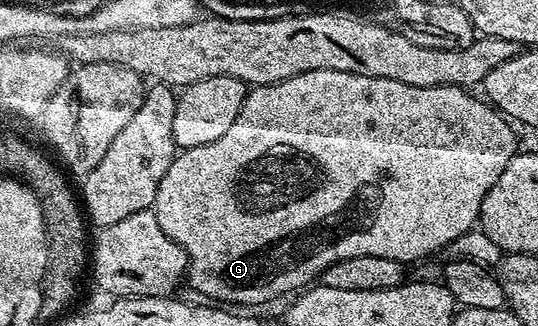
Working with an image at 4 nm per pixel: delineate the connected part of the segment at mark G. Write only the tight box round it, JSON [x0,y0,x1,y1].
[153,71,517,307]

